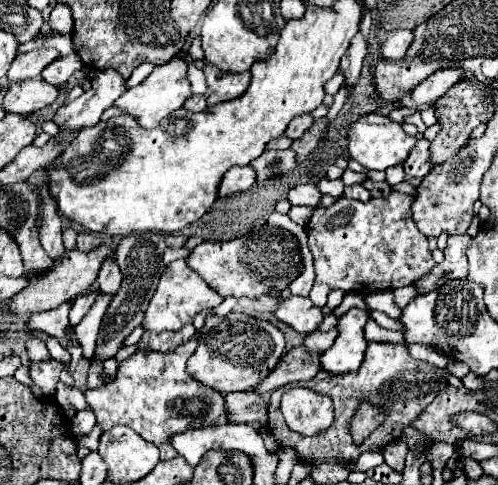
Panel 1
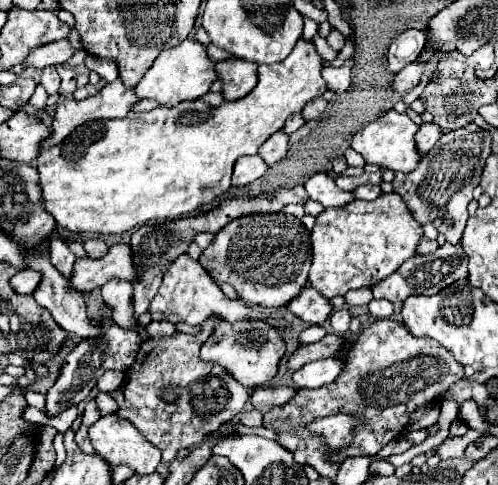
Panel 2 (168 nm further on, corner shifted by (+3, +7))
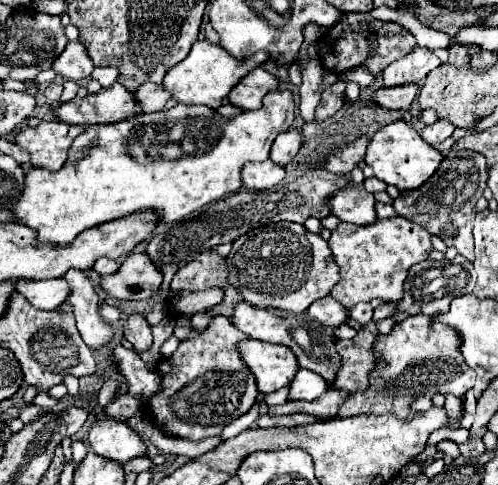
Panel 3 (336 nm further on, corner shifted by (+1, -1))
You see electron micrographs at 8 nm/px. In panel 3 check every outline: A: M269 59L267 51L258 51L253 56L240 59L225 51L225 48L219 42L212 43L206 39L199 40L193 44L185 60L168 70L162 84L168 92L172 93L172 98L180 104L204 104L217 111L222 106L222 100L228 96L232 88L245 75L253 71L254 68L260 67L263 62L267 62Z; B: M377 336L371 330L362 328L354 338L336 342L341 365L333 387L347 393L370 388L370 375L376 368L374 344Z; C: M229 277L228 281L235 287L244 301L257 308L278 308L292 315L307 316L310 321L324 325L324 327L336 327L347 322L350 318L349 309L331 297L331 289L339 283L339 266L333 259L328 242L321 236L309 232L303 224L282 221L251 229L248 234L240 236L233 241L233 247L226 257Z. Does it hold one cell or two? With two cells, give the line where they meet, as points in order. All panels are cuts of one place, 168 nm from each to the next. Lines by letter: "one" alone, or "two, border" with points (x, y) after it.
A: one
B: one
C: two, border (329, 295), (327, 294), (317, 299), (305, 311), (305, 315)

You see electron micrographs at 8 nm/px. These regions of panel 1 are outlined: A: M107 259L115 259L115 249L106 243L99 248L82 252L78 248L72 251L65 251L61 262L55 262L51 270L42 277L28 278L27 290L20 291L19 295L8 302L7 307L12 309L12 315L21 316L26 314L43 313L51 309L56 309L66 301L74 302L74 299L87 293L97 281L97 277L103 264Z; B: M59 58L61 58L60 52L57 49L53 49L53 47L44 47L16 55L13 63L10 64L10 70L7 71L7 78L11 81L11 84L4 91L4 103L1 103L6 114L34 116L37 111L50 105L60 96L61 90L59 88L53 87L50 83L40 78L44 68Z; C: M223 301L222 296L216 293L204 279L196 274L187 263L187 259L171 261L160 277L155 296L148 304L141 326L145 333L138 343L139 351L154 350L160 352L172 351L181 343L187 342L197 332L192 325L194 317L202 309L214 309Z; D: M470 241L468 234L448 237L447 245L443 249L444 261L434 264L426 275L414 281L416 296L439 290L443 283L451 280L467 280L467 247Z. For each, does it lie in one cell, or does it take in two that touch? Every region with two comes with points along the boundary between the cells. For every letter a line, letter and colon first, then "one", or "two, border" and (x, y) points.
A: one
B: two, border (39, 77), (25, 80), (11, 82)
C: two, border (191, 324), (189, 323), (177, 331), (145, 331)
D: one

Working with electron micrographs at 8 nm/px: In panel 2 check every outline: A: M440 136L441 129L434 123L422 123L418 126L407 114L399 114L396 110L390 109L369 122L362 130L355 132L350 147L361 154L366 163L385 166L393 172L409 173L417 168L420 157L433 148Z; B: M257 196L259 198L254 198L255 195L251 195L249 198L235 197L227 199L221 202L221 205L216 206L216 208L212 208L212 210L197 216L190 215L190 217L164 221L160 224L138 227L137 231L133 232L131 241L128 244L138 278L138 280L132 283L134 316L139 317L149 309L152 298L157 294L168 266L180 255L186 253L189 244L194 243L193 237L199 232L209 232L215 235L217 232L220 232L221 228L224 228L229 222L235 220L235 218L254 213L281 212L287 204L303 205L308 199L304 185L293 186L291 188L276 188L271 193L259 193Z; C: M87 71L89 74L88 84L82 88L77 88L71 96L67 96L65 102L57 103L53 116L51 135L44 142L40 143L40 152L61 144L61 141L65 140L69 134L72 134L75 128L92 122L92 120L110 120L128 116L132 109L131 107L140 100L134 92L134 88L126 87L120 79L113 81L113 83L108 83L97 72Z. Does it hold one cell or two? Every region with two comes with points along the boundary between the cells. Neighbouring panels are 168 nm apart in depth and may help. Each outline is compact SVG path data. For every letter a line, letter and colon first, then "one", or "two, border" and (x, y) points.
A: two, border (420, 126), (414, 134), (416, 152), (420, 156)
B: one
C: two, border (107, 82), (95, 93), (82, 99), (75, 99), (71, 96)

